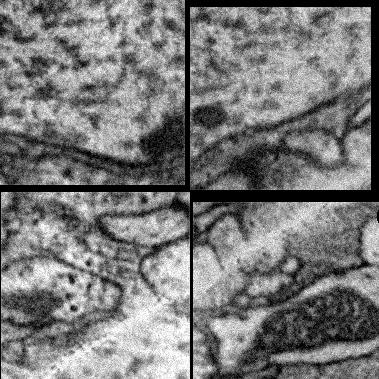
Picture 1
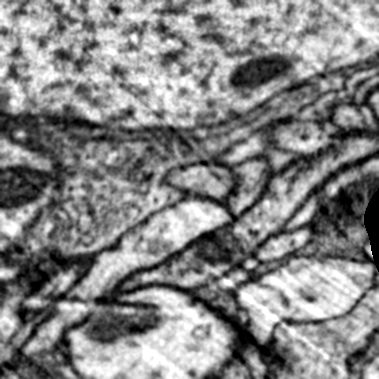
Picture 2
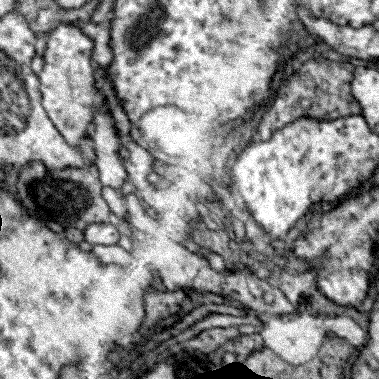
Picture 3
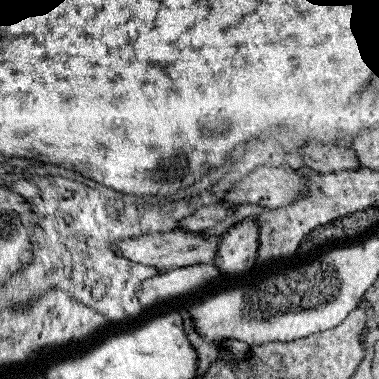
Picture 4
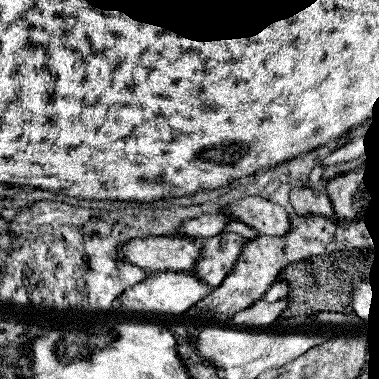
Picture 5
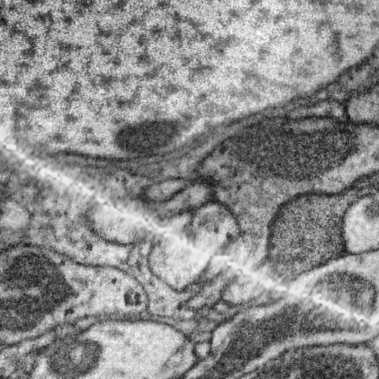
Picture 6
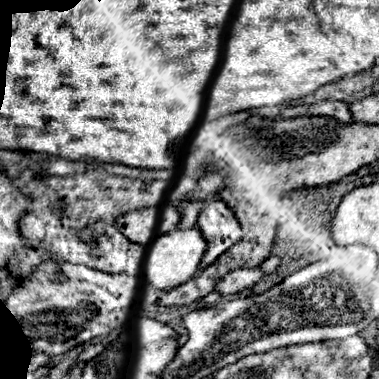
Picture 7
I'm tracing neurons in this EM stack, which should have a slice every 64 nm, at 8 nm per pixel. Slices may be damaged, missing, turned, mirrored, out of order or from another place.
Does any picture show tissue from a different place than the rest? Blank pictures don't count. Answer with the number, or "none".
3

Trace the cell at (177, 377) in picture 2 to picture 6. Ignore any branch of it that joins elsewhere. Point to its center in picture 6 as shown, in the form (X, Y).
(130, 368)

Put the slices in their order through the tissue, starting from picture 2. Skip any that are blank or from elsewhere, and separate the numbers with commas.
2, 5, 4, 1, 7, 6

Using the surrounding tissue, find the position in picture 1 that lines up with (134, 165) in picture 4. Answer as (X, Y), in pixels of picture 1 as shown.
(139, 133)

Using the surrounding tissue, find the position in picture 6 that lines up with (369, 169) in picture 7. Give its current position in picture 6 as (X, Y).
(374, 181)

